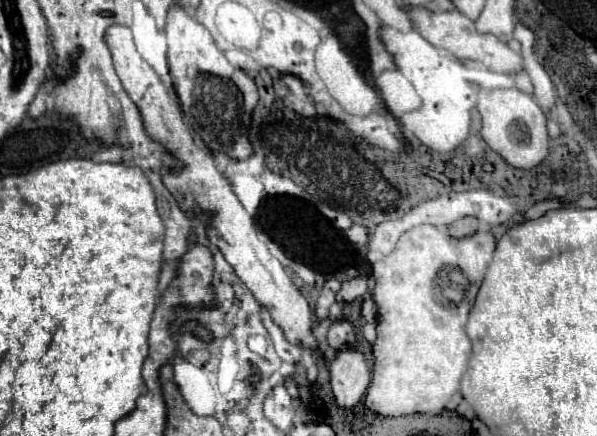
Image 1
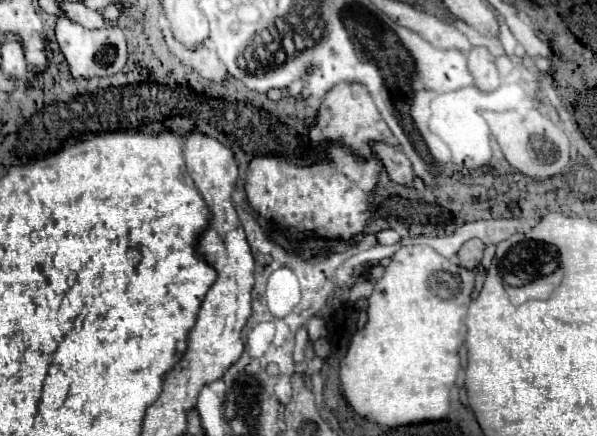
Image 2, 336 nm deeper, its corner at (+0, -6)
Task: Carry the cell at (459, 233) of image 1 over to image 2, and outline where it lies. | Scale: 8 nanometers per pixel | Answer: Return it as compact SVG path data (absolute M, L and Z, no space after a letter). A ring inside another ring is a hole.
M472 238L472 240L464 242L464 246L462 246L460 252L458 252L460 266L464 266L464 268L468 268L468 270L474 270L474 268L480 264L480 260L482 260L484 248L486 248L486 246L484 246L482 240L478 240L478 238Z

